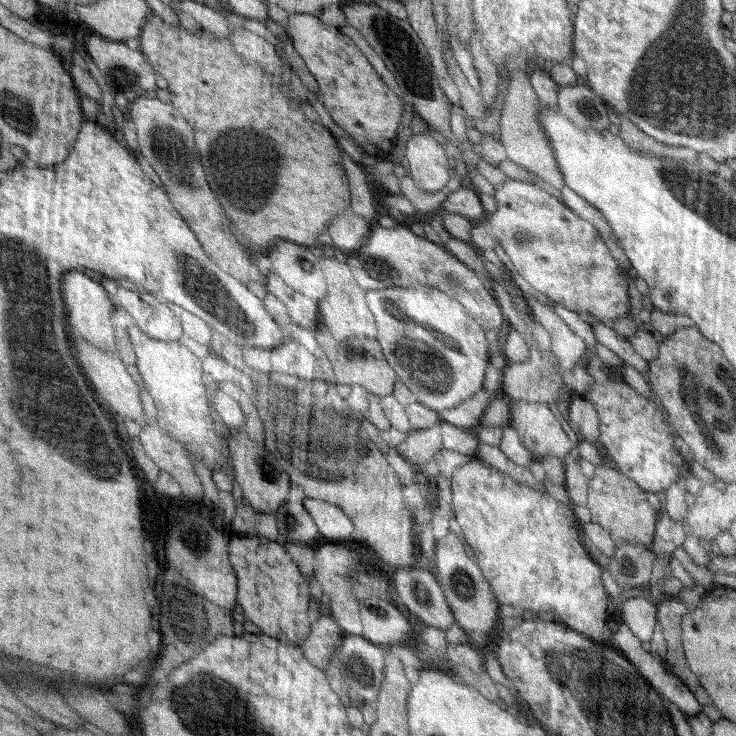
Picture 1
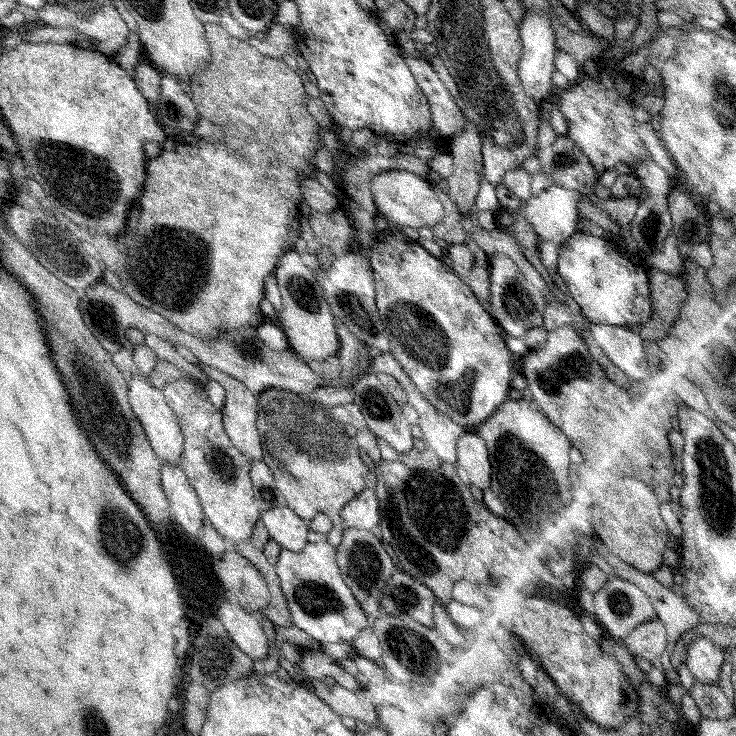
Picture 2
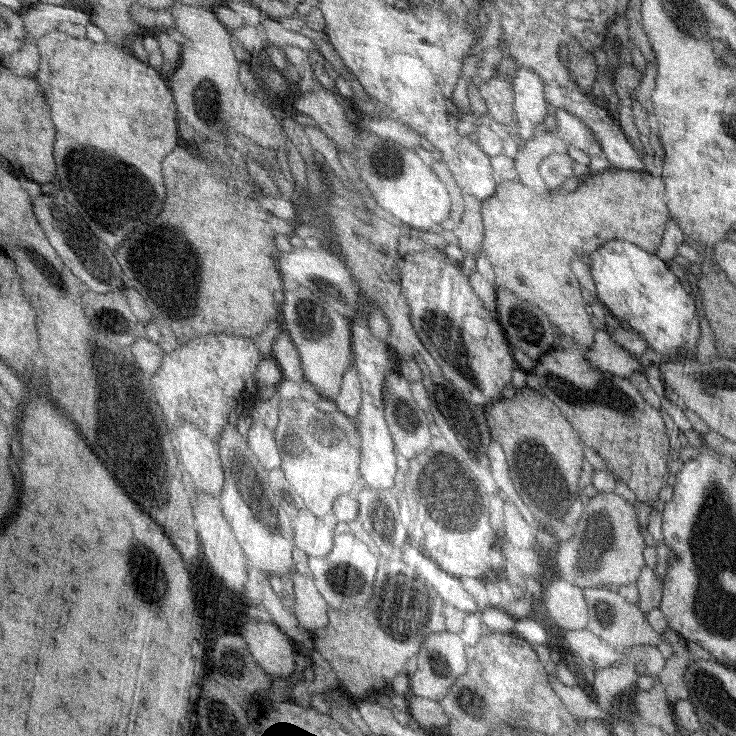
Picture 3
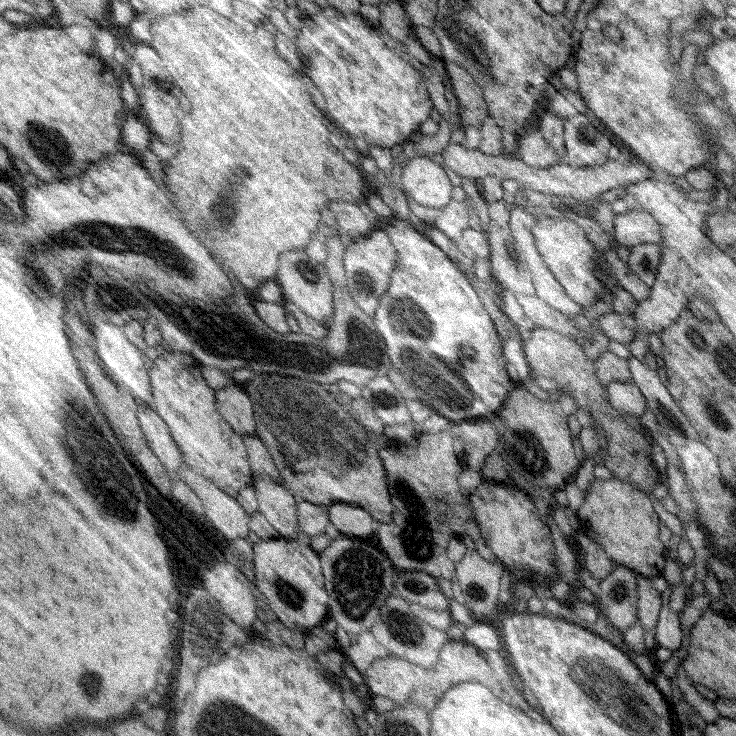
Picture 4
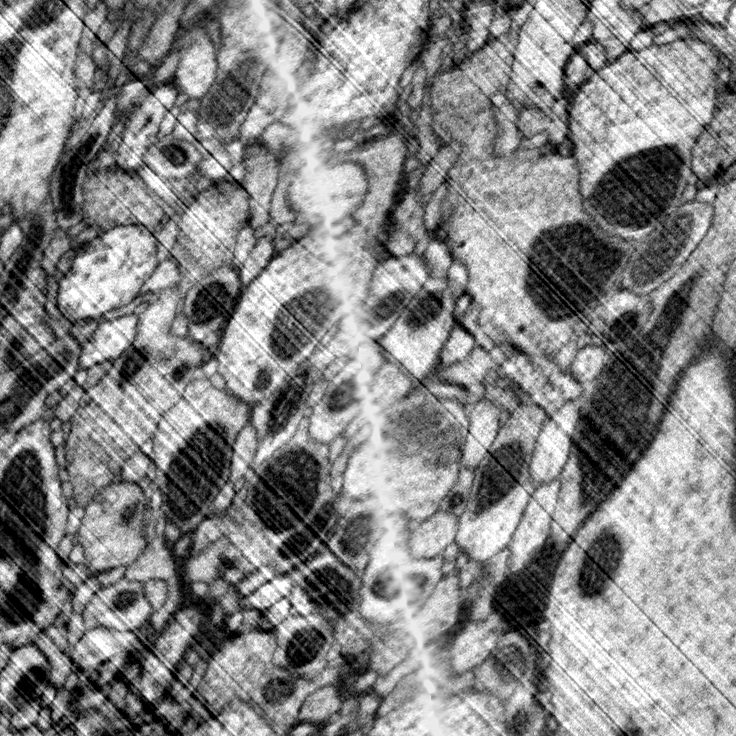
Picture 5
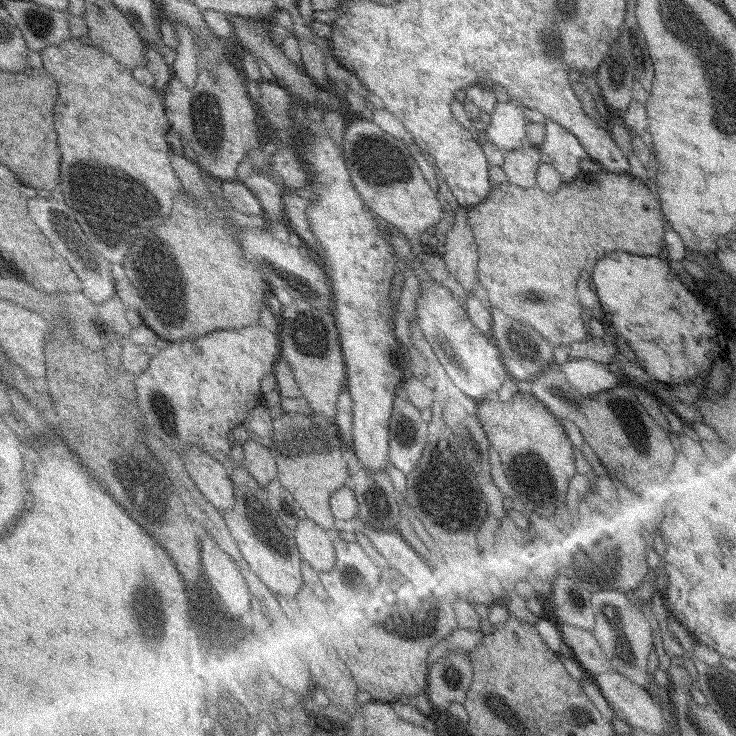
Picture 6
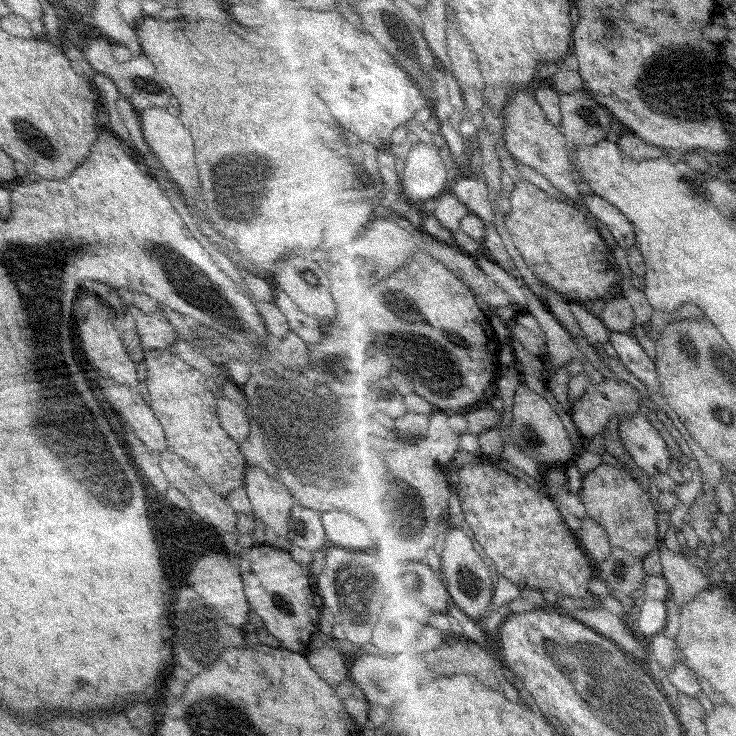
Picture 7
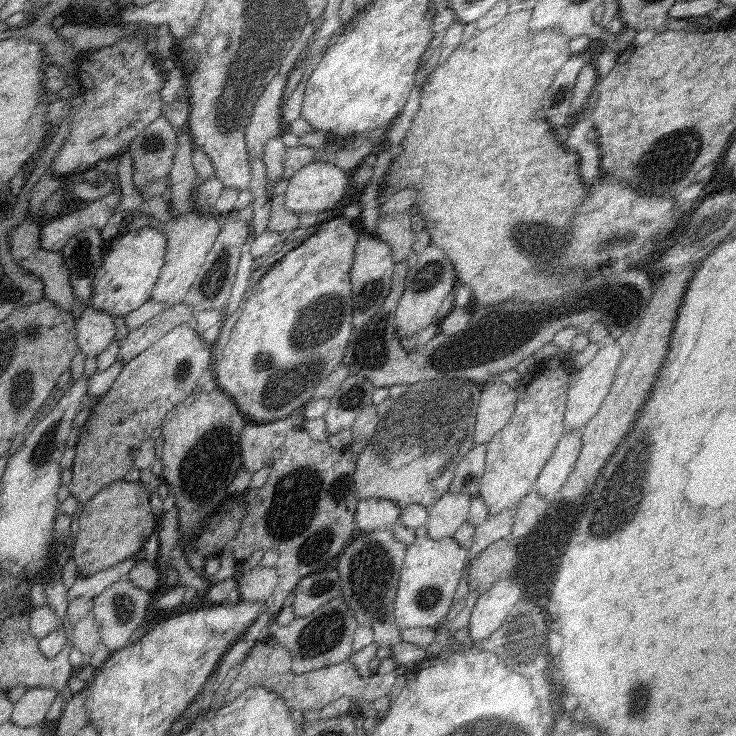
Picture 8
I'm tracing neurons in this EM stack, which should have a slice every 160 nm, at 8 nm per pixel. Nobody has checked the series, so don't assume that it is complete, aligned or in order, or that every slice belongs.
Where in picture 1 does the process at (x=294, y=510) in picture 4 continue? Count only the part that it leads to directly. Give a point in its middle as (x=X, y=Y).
(x=265, y=483)

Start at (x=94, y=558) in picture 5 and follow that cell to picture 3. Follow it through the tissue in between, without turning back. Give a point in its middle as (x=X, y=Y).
(x=606, y=549)

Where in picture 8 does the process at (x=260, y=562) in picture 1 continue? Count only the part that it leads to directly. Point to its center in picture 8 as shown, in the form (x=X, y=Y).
(x=429, y=570)

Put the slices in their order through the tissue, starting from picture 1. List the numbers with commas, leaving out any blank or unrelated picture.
1, 7, 4, 8, 2, 5, 3, 6

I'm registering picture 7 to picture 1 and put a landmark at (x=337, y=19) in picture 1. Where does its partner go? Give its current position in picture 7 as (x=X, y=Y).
(x=334, y=10)

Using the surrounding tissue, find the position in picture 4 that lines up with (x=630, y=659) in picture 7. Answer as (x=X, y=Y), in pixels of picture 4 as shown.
(x=632, y=668)

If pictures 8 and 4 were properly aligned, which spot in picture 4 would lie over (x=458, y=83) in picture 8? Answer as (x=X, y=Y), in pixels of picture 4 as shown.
(x=277, y=83)

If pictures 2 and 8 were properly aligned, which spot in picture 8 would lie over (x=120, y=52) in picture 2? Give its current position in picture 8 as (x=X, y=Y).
(x=608, y=44)

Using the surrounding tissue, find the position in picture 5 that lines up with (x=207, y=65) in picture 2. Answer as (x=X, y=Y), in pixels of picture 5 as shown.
(x=523, y=64)

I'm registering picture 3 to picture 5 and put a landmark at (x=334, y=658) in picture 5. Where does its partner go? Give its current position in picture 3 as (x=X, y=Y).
(x=399, y=665)

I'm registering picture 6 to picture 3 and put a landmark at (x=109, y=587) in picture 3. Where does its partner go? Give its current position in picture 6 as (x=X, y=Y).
(x=102, y=590)

